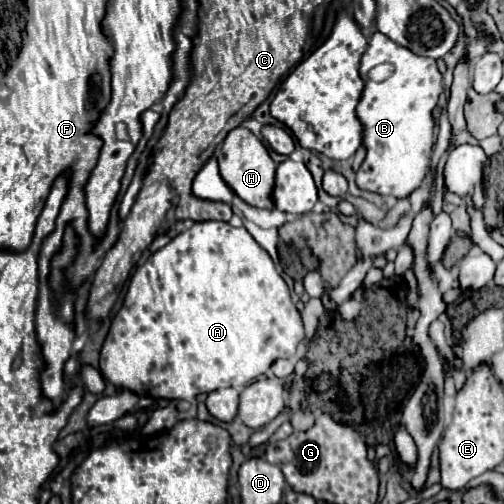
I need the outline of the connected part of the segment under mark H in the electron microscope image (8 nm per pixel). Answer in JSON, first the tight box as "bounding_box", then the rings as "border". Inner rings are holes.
{"bounding_box":[216,127,276,209],"border":[[[236,127],[232,129],[226,139],[222,141],[218,153],[216,153],[218,165],[220,165],[220,173],[222,179],[226,181],[226,185],[248,205],[258,207],[258,209],[276,209],[274,205],[274,181],[276,181],[276,163],[270,159],[266,147],[262,145],[262,141],[246,127]]]}

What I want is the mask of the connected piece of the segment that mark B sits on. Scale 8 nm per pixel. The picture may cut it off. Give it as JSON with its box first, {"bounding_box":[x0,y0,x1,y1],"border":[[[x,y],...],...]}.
{"bounding_box":[356,33,442,197],"border":[[[382,33],[372,35],[362,55],[360,75],[367,79],[356,113],[364,125],[368,155],[356,171],[356,185],[380,195],[408,197],[428,173],[434,129],[432,109],[438,103],[442,75],[434,59],[420,57]]]}

